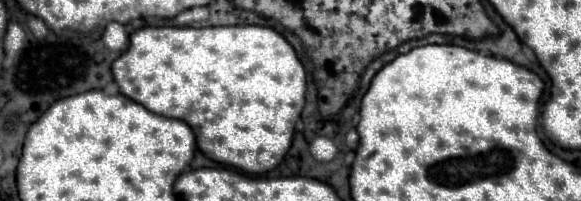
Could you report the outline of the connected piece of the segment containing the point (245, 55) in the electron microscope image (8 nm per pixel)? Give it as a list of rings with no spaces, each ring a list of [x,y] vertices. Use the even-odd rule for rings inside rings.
[[[216,26],[216,28],[152,28],[130,34],[128,50],[112,62],[112,76],[124,96],[138,100],[158,116],[186,120],[194,128],[198,148],[214,162],[246,174],[274,170],[290,148],[294,124],[306,96],[306,72],[294,48],[282,34],[266,26]]]

